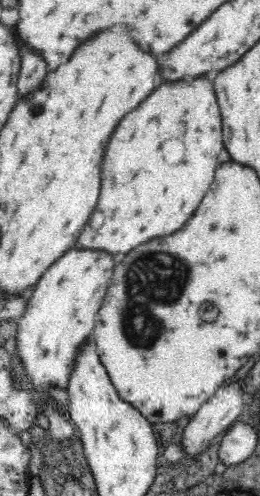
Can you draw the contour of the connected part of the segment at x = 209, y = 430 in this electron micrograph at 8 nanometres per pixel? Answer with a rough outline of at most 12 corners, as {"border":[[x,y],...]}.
{"border":[[243,380],[217,389],[184,428],[185,458],[204,453],[244,407]]}

